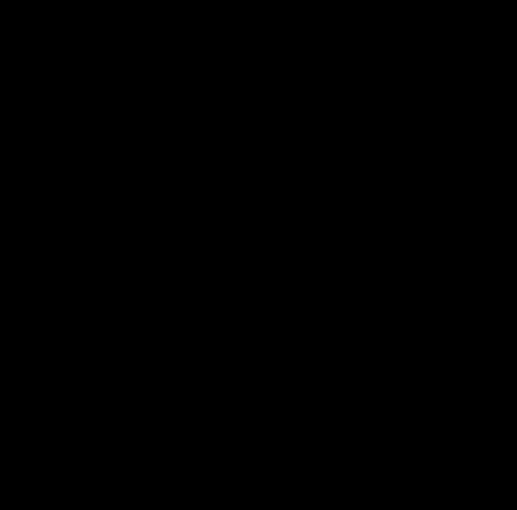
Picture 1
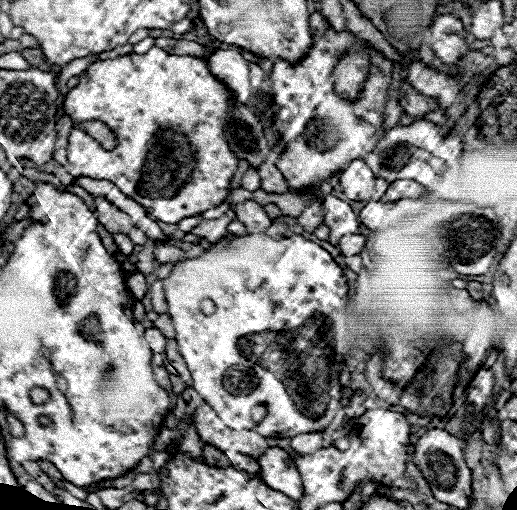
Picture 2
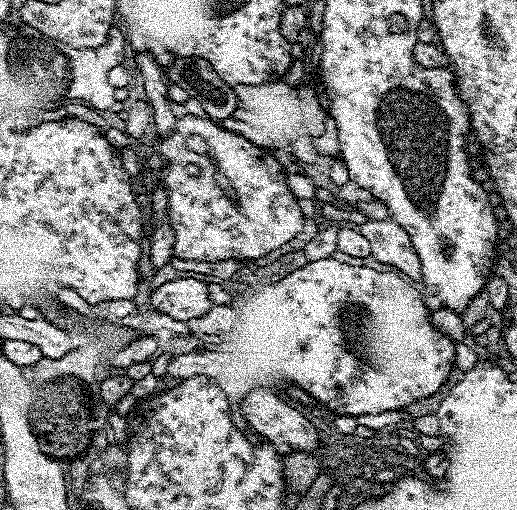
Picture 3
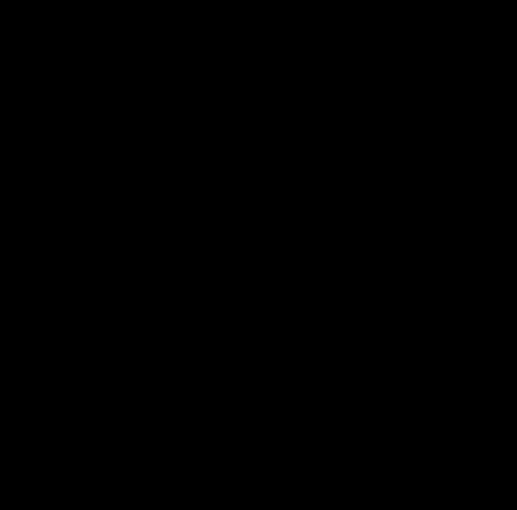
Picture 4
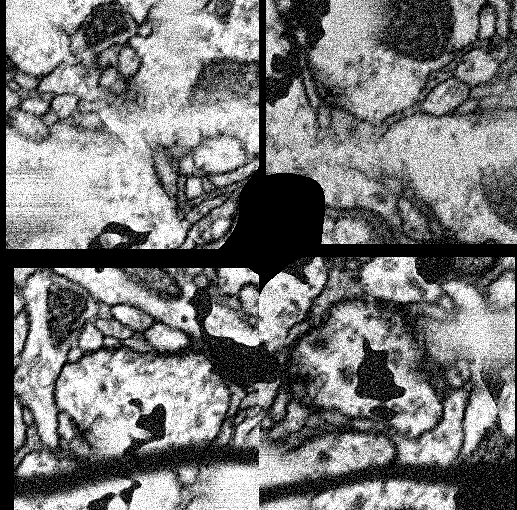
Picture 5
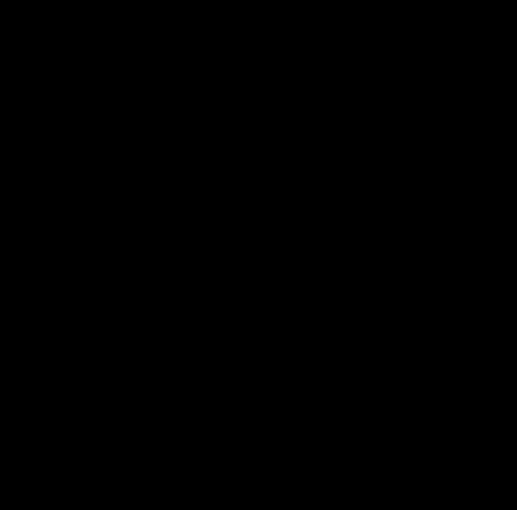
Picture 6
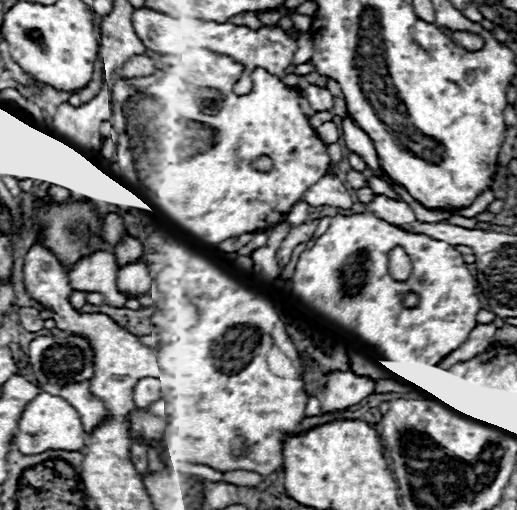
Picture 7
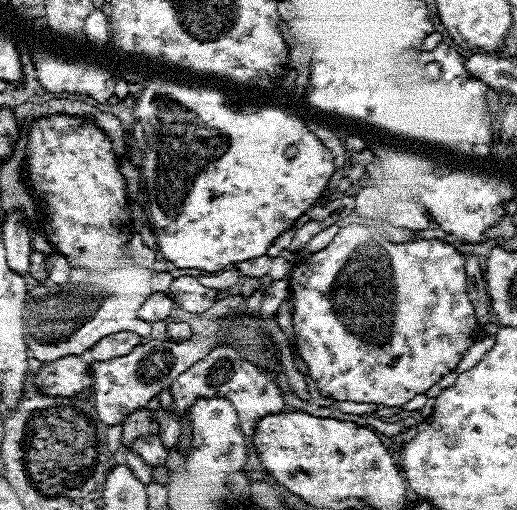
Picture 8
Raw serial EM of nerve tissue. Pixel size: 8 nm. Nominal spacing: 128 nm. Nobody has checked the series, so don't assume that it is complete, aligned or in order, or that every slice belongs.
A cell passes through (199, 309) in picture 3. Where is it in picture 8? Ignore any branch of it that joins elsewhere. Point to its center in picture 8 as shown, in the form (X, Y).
(159, 307)

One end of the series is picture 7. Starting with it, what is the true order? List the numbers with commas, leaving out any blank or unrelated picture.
7, 2, 8, 5, 3

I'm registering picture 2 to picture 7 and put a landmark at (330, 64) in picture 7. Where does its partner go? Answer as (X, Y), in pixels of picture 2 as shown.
(149, 393)

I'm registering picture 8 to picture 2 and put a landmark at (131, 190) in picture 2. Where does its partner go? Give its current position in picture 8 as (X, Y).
(397, 243)

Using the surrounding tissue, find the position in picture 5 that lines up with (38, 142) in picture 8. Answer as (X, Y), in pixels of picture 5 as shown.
(202, 395)

